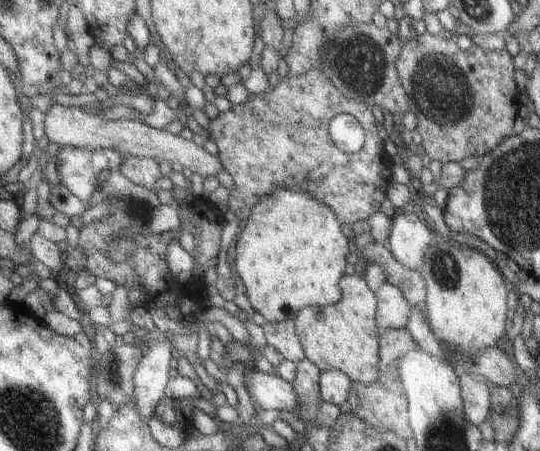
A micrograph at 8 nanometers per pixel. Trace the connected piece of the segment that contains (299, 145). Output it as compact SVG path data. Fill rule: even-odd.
M317 68L295 76L288 74L281 78L273 91L267 88L259 95L249 94L245 103L232 105L227 112L219 111L215 119L210 119L210 135L215 142L217 155L223 169L233 178L234 188L229 189L228 207L242 224L251 207L259 203L259 197L273 191L273 187L299 187L301 191L309 191L311 197L325 201L335 213L340 225L348 229L357 221L369 219L373 213L380 211L381 203L387 197L387 189L392 181L392 165L385 155L385 142L379 137L372 110L365 103L345 97L331 83L331 80ZM338 114L355 117L365 131L364 143L356 153L339 151L329 137L329 123Z

